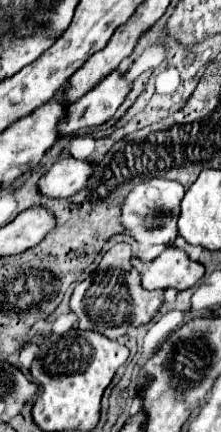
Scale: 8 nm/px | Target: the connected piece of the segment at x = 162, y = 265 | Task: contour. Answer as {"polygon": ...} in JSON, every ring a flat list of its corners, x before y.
{"polygon":[[171,245,157,259,153,259,151,267,143,273,141,283,145,289,189,289,193,287,205,273,205,267,197,261,191,261,189,255]]}

